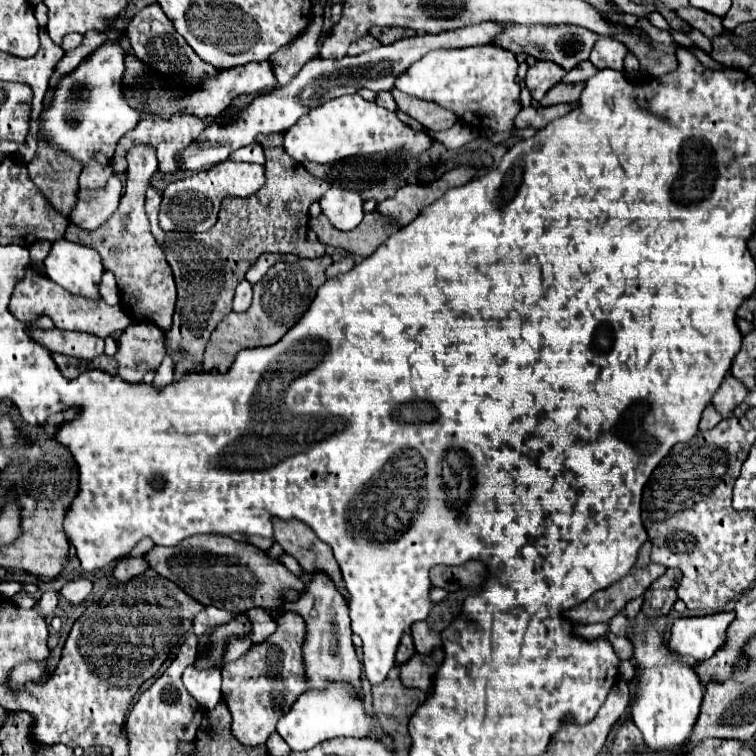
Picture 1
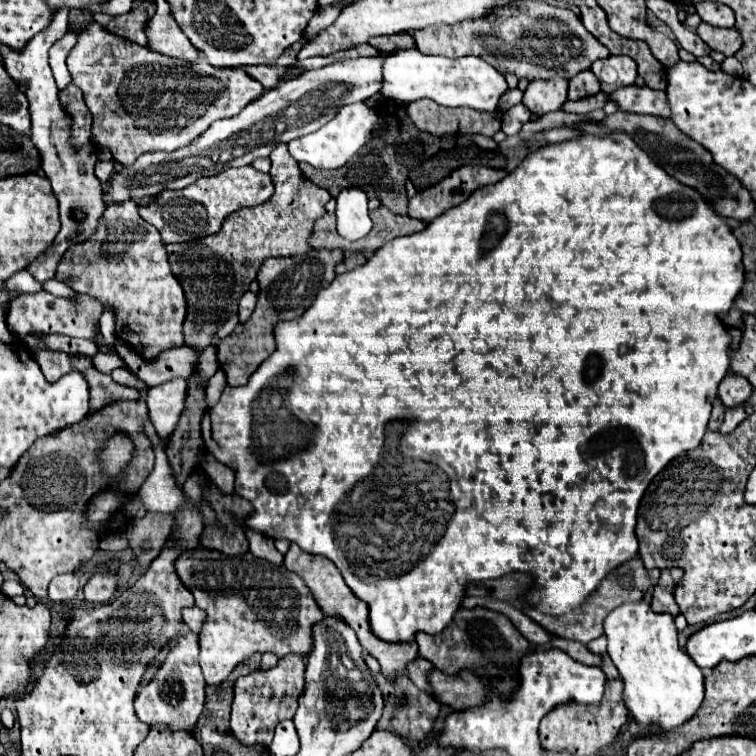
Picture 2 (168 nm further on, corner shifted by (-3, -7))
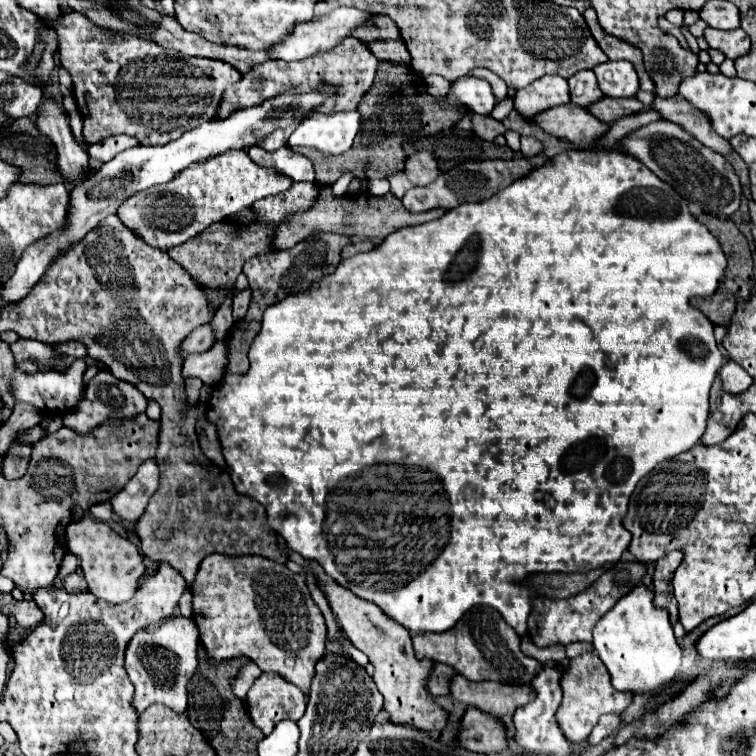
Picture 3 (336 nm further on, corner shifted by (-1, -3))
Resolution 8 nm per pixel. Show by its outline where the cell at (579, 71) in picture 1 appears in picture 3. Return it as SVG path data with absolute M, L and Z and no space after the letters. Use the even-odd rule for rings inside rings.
M584 70L584 72L576 72L576 76L568 78L570 84L570 96L572 96L572 104L586 108L588 104L600 100L604 94L600 92L600 86L596 82L596 76L592 70Z

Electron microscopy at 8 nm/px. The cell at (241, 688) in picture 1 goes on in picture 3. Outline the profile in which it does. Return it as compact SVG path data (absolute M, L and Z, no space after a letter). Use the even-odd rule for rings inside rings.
M262 674L246 694L248 714L256 728L266 736L278 720L298 720L306 708L306 696L294 684L288 684L280 674Z

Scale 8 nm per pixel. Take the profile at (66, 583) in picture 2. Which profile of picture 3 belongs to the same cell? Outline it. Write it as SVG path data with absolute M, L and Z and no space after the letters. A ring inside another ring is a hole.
M72 572L72 574L64 576L64 578L62 578L62 588L64 588L66 592L70 592L70 594L86 592L86 590L88 590L88 588L86 588L86 580L84 580L78 572Z

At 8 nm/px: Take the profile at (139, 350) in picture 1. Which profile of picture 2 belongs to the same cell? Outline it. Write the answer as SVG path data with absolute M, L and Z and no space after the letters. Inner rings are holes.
M68 354L68 356L74 356L74 360L76 360L74 370L82 372L88 378L88 384L90 384L90 390L92 390L90 414L102 410L102 406L112 404L116 400L138 400L140 398L140 392L136 388L122 386L122 384L114 382L110 376L100 374L92 366L92 360L88 356L84 356L84 354Z

